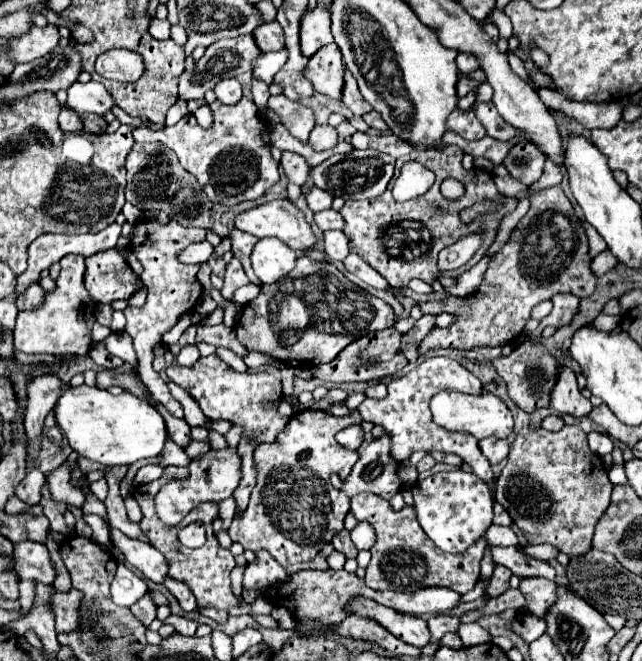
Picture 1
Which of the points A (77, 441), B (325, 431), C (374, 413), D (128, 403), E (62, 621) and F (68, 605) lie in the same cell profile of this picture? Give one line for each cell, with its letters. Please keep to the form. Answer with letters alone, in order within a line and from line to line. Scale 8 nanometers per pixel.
A D
B
C
E F

